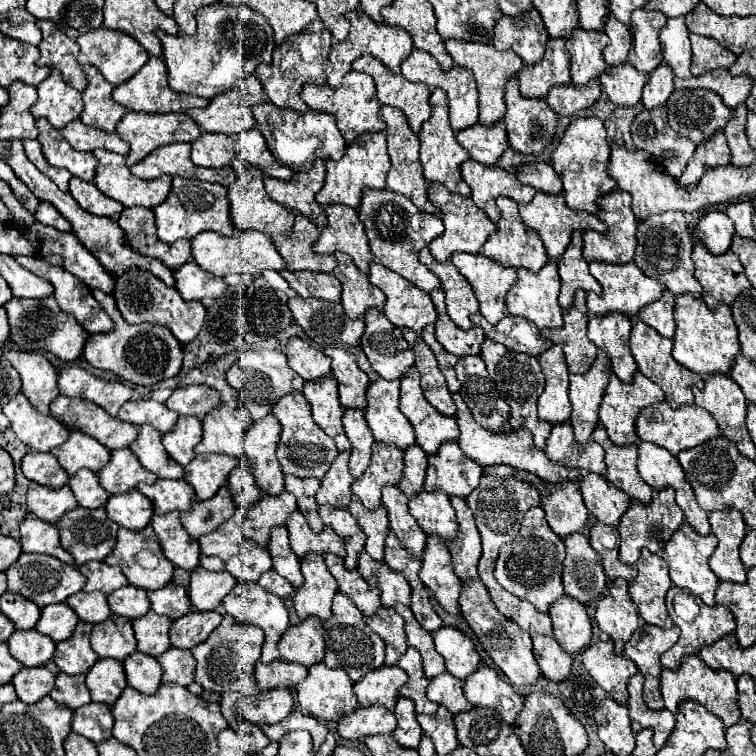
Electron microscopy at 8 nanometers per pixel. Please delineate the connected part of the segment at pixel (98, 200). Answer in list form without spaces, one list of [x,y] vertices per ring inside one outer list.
[[[72,177],[70,179],[70,195],[78,201],[78,205],[92,213],[92,215],[98,215],[98,217],[118,217],[124,209],[122,203],[118,201],[112,201],[110,197],[102,195],[94,183],[86,183],[78,177]]]

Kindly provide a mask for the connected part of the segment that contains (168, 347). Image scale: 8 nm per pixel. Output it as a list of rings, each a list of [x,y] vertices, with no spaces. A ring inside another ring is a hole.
[[[92,289],[92,295],[100,303],[100,307],[106,311],[106,315],[114,321],[114,329],[110,333],[96,333],[88,337],[88,343],[84,345],[84,357],[90,365],[94,365],[96,369],[112,371],[118,377],[134,385],[144,385],[144,387],[178,375],[182,367],[182,345],[166,327],[154,325],[154,323],[128,325],[122,319],[120,311],[116,309],[112,295],[98,289]]]

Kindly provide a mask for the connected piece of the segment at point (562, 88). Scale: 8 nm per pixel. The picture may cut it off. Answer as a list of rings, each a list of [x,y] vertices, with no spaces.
[[[590,79],[586,85],[556,85],[548,91],[548,105],[562,117],[574,115],[580,109],[592,107],[600,95],[600,87],[596,79]]]

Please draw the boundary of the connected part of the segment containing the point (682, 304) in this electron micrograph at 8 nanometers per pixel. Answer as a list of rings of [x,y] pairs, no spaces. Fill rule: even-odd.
[[[684,293],[676,297],[676,307],[674,307],[674,321],[676,321],[676,331],[674,331],[674,351],[672,357],[688,367],[690,371],[698,375],[710,375],[710,373],[728,373],[732,367],[734,357],[740,353],[740,343],[738,343],[738,329],[732,319],[732,311],[728,305],[720,303],[716,311],[708,309],[702,299],[694,299],[692,295]]]

